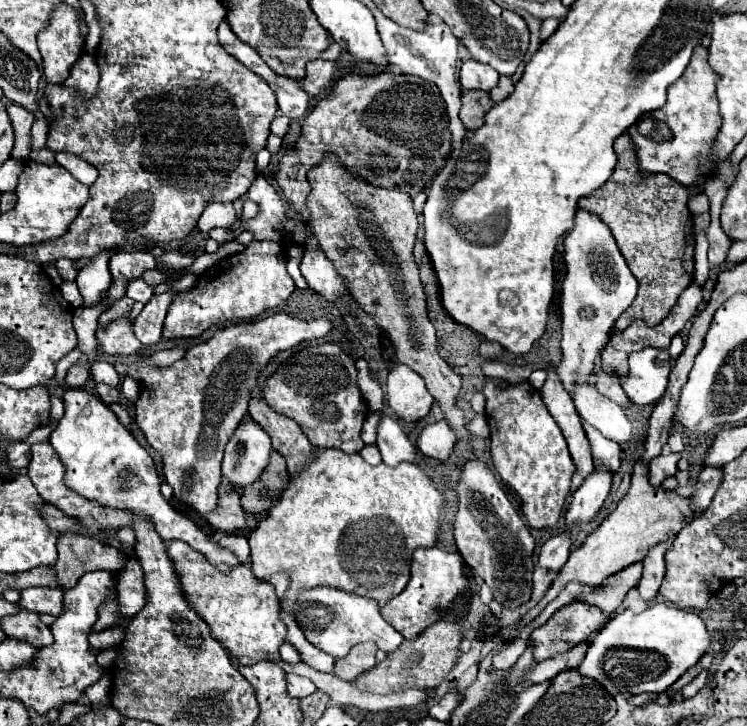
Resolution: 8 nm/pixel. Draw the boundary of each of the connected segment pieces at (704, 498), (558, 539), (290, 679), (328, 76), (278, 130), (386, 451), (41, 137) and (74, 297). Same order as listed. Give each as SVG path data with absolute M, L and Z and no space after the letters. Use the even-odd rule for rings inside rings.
M718 467L718 469L704 469L700 473L700 477L696 481L694 495L692 495L692 509L696 513L702 513L710 505L710 501L712 501L714 493L718 491L720 483L722 483L722 467Z
M564 531L564 533L548 539L540 551L540 565L550 571L560 571L570 555L570 545L572 545L570 531Z
M286 675L286 683L288 683L288 691L290 691L290 697L296 697L296 699L302 699L302 697L308 697L316 691L316 685L306 679L306 677L300 677L300 675Z
M314 59L308 63L306 69L306 77L300 83L300 87L310 93L310 95L318 95L324 87L328 87L334 79L334 71L336 71L336 63L334 61L324 61L324 59Z
M278 115L274 121L272 121L272 127L270 127L270 131L274 133L274 135L278 135L278 137L284 137L286 135L286 131L288 131L288 127L290 127L290 117L286 117L286 115Z
M382 415L380 423L378 423L378 437L376 437L376 447L382 453L382 461L390 467L396 467L402 461L414 461L416 449L410 443L410 439L406 437L406 433L400 429L400 425Z
M38 113L38 117L36 117L36 121L34 121L34 125L32 125L32 149L42 149L42 147L46 147L46 135L48 135L48 121L46 121L46 117L42 115L42 113Z
M66 281L66 283L62 283L60 291L62 291L64 299L66 299L66 301L68 301L68 303L70 303L74 309L84 305L84 299L82 299L82 295L80 295L80 291L78 291L78 285L76 285L76 283Z

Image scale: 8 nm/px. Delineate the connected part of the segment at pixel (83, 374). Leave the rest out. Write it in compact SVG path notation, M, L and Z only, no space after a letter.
M80 365L70 367L68 373L66 373L66 385L68 387L84 387L86 379L88 379L88 371L84 367L80 367Z

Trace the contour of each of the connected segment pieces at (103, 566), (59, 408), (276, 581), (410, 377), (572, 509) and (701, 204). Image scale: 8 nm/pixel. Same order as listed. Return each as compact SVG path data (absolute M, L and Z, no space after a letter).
M60 533L56 549L58 559L52 569L62 589L74 587L84 573L120 571L128 561L128 557L122 557L118 549L110 549L110 545L102 545L100 541L82 537L80 533Z
M52 397L50 401L52 401L52 407L50 407L50 417L48 417L48 419L46 419L46 423L42 423L42 425L58 423L58 421L62 419L62 415L64 415L64 403L62 403L62 399Z
M276 573L276 575L268 577L266 581L274 585L274 589L276 589L276 595L278 595L278 599L282 601L282 595L286 593L286 589L288 589L288 585L290 585L290 575L288 575L288 573Z
M396 365L388 373L386 395L392 411L406 423L424 419L434 403L422 377L406 365Z
M596 465L590 477L586 477L586 481L574 491L572 503L566 511L566 525L574 527L580 523L590 523L602 509L610 487L612 473L608 469L602 469L602 465Z
M700 193L688 201L688 207L690 207L692 215L700 215L700 213L706 213L710 209L710 203L708 203L708 197L704 193Z

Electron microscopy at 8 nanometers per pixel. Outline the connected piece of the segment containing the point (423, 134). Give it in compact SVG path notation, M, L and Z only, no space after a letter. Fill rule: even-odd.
M384 71L378 75L340 77L332 91L306 115L302 133L296 145L280 159L272 171L282 189L288 211L286 225L300 243L306 243L310 229L306 229L306 197L310 195L308 171L320 165L328 155L338 157L350 173L370 181L378 187L398 187L414 197L422 191L442 169L452 151L452 133L448 129L446 103L434 83L412 75L398 75Z

